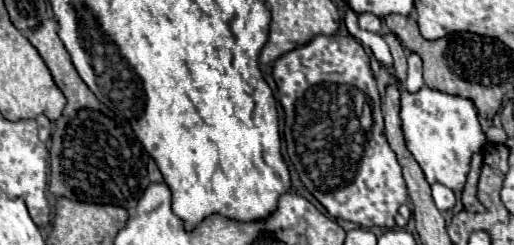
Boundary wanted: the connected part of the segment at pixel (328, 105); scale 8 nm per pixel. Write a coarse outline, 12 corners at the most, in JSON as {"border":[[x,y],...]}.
{"border":[[362,44],[278,58],[286,150],[332,218],[394,228],[408,188]]}

